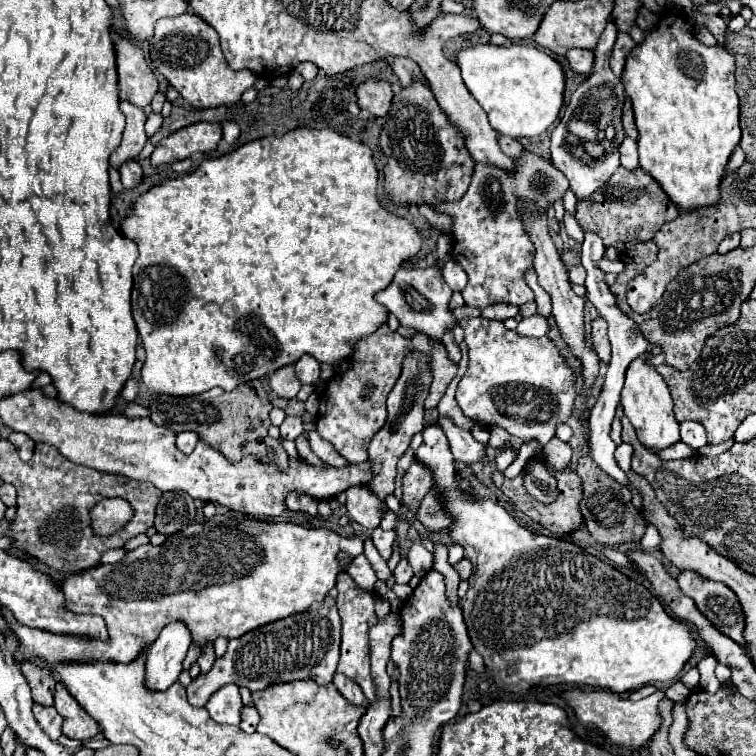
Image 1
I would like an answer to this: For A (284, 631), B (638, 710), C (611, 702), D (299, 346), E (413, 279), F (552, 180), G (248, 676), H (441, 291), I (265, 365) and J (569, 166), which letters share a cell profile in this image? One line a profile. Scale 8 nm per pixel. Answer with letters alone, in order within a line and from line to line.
A G
B C
D I
E H
F
J

